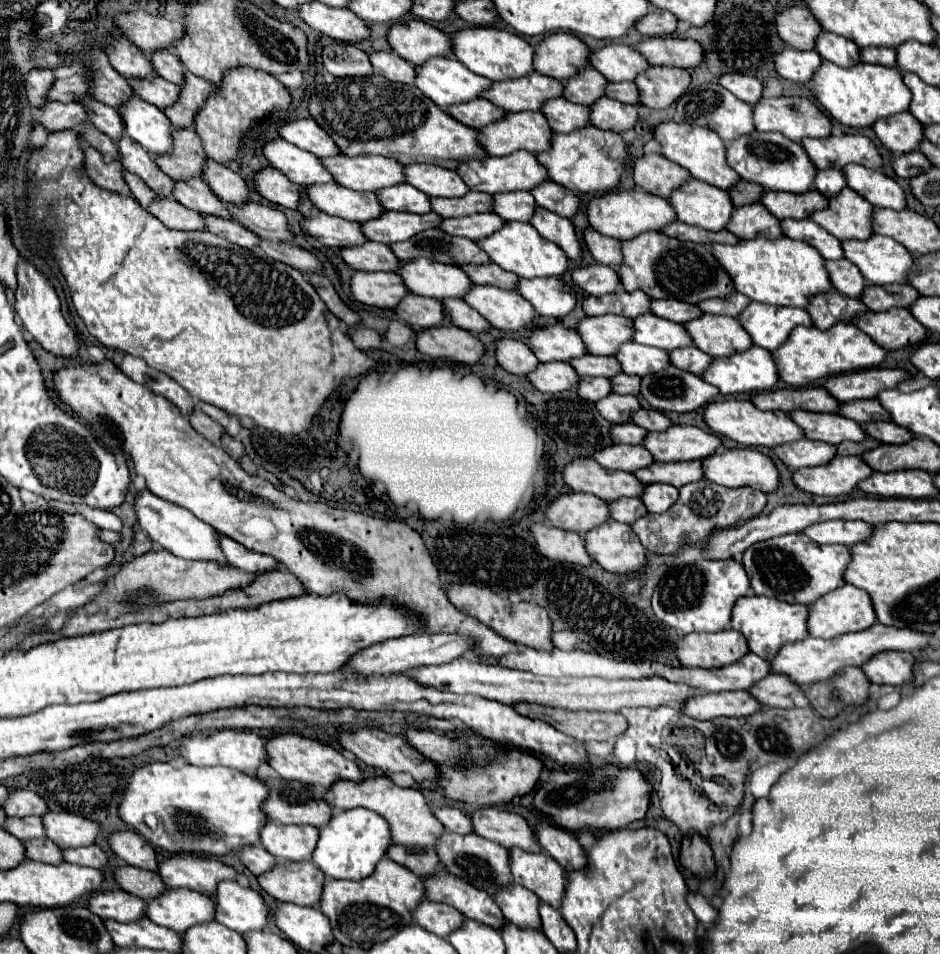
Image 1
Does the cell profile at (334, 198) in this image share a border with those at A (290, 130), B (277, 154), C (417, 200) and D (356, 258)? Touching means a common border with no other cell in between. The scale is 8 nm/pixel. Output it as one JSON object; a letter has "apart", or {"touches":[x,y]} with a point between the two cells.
{"A":"apart","B":{"touches":[317,182]},"C":{"touches":[378,201]},"D":"apart"}

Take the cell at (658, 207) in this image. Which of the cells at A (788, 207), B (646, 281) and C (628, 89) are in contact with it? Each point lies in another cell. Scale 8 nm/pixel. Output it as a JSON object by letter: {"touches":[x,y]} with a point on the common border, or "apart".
{"A":"apart","B":{"touches":[649,230]},"C":"apart"}

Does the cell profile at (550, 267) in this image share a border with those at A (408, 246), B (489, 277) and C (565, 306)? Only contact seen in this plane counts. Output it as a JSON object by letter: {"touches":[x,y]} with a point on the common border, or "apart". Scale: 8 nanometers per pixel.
{"A":{"touches":[482,250]},"B":{"touches":[505,270]},"C":{"touches":[539,277]}}

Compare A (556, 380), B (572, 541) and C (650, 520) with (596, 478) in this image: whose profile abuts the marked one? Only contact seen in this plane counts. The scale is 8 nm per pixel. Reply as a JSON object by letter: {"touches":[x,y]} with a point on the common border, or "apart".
{"A":"apart","B":"apart","C":"apart"}

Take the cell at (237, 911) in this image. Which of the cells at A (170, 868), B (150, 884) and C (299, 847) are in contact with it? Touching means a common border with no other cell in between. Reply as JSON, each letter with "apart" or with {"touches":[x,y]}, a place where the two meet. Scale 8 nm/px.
{"A":{"touches":[222,880]},"B":"apart","C":"apart"}

